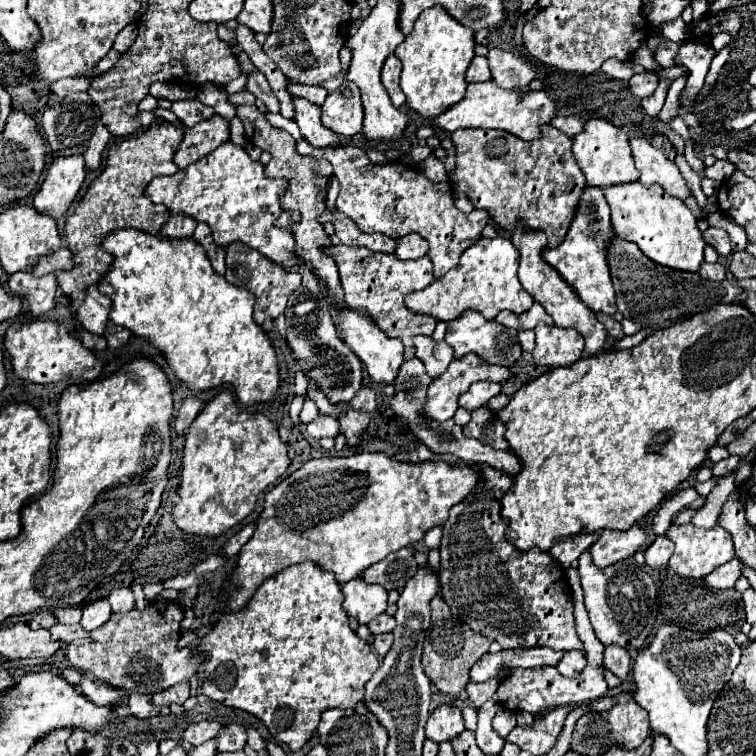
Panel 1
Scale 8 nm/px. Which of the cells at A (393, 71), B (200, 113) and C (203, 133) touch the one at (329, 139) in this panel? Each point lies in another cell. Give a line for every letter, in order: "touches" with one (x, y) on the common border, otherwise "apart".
A: apart
B: apart
C: apart

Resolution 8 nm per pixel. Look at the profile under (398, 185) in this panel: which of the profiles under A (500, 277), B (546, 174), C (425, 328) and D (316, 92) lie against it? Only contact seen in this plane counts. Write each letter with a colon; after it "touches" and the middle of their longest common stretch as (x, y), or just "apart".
A: touches (460, 258)
B: touches (485, 210)
C: touches (432, 265)
D: apart

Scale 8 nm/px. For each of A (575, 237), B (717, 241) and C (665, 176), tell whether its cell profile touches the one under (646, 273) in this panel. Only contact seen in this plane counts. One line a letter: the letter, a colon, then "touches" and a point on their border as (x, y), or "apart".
A: touches (610, 274)
B: apart
C: apart

